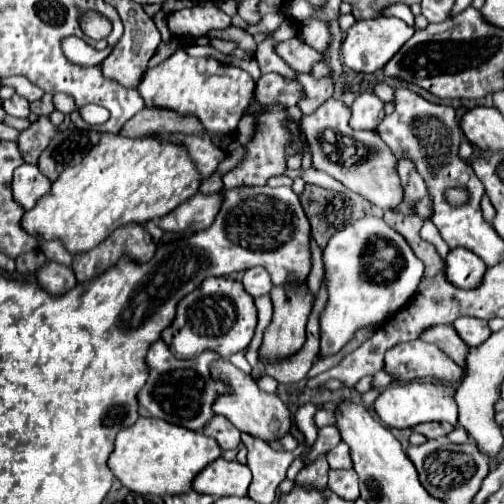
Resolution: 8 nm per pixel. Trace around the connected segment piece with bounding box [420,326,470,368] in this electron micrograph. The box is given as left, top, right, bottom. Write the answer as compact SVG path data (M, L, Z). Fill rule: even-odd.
M432 326L432 330L426 330L426 334L420 338L424 342L436 342L440 350L444 350L454 362L462 368L466 368L466 356L468 356L468 346L466 342L458 336L454 326Z

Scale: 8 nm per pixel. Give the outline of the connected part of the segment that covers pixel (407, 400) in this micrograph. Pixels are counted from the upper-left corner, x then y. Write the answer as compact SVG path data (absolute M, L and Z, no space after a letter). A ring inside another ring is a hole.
M392 384L388 386L374 402L374 410L380 416L382 424L388 428L414 428L422 422L450 422L452 426L458 424L458 406L454 402L454 388L440 386L440 384Z

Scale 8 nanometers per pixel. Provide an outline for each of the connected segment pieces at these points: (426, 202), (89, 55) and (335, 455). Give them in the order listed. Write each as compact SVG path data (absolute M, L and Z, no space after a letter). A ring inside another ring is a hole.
M430 196L420 198L420 200L414 204L412 214L416 214L416 216L422 218L422 220L430 220L430 216L432 216L432 198L430 198Z
M68 36L62 40L62 50L66 54L68 60L72 60L74 64L82 64L82 66L94 66L100 64L104 60L104 56L108 52L112 52L114 48L104 48L104 50L94 50L92 46L88 46L84 40L76 38L76 36Z
M340 442L328 452L328 464L330 468L352 468L352 458L350 458L350 446L346 442Z

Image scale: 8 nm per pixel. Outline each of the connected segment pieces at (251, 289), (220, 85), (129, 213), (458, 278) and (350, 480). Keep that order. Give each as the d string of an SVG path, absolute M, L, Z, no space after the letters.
M256 266L256 268L250 268L246 274L244 274L244 280L242 280L246 292L254 298L258 296L264 296L272 290L272 280L270 280L270 274L266 272L266 268L262 266Z
M178 50L164 62L146 70L138 90L144 94L148 108L170 108L182 114L196 114L208 134L234 134L244 106L248 106L252 98L254 80L240 68L218 64L212 58L194 60L184 50Z
M102 132L100 142L82 158L82 162L78 166L64 170L58 176L58 180L52 182L52 190L40 200L40 204L36 204L32 210L24 214L22 226L28 232L38 234L44 242L52 238L60 238L72 254L86 252L98 246L120 224L130 224L130 222L144 224L148 220L164 218L182 202L192 198L198 192L200 182L202 176L198 172L198 166L192 154L182 144L162 142L156 136L126 138L122 134Z
M456 248L448 252L446 258L446 278L458 286L458 288L472 288L480 284L480 278L484 276L484 262L480 262L480 258L476 258L476 254L472 254L470 250L464 248Z
M328 470L328 488L346 500L358 498L356 470Z

